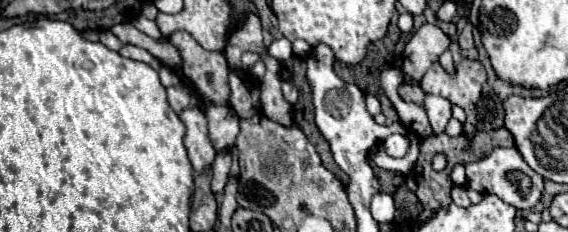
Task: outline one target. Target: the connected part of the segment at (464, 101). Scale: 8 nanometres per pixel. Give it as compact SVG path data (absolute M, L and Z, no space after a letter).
M464 57L456 65L456 71L452 75L446 73L438 61L432 63L418 85L422 87L424 93L442 95L450 103L460 105L468 115L464 123L464 133L472 137L476 131L476 121L478 121L476 103L480 99L480 91L484 83L486 83L486 69L482 67L482 63L478 59Z

